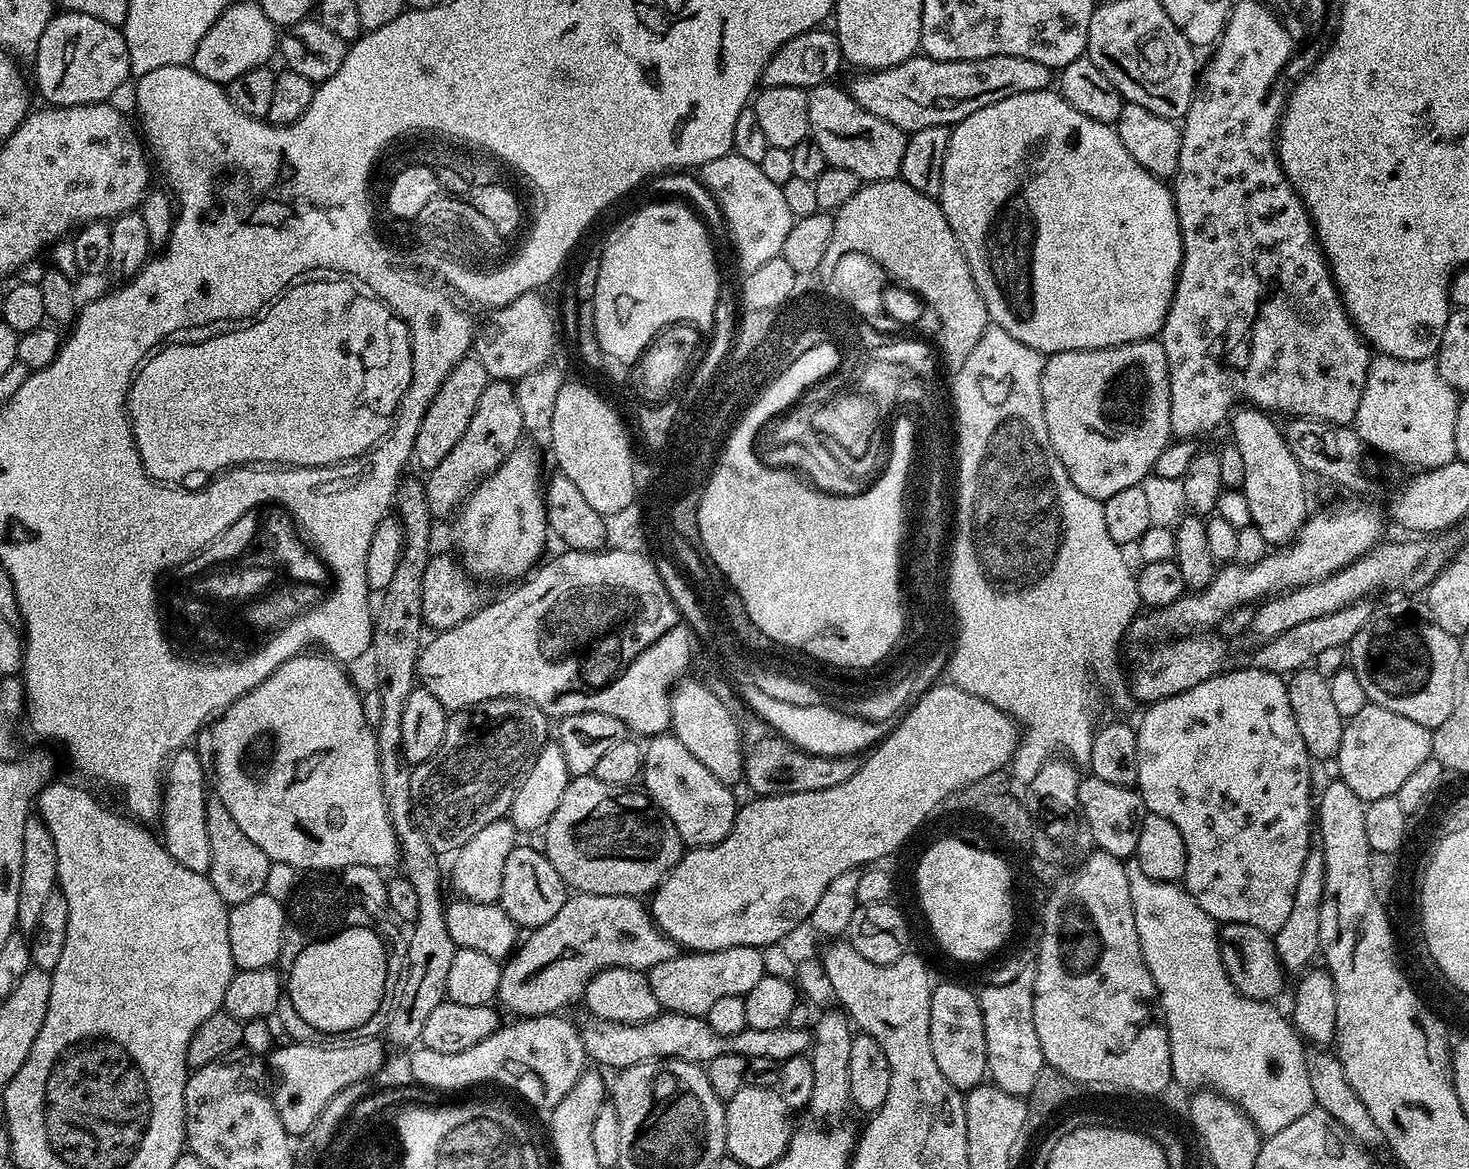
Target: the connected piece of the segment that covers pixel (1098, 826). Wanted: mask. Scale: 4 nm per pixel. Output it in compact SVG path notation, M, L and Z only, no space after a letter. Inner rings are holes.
M1088 774L1078 786L1078 802L1084 816L1086 828L1092 831L1096 839L1095 847L1099 851L1128 858L1138 846L1138 834L1142 834L1142 822L1146 815L1144 800L1136 788L1114 786L1114 782L1102 782L1102 778Z

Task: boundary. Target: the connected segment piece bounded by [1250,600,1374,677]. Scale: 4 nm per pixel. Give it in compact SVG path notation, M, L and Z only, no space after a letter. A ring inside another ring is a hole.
M1359 600L1334 614L1322 614L1322 618L1310 618L1310 622L1302 622L1286 630L1284 634L1278 634L1273 640L1265 640L1259 645L1260 649L1253 654L1250 660L1251 667L1261 668L1267 672L1276 672L1279 676L1287 677L1298 671L1315 665L1318 654L1323 654L1334 646L1344 648L1352 643L1354 634L1366 626L1366 622L1372 617L1374 608L1368 600Z

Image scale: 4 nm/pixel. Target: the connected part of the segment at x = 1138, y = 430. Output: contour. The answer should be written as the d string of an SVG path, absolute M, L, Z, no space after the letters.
M1159 339L1139 340L1113 348L1087 348L1077 352L1054 352L1045 359L1042 370L1042 414L1046 418L1046 430L1050 434L1050 446L1054 446L1054 454L1066 466L1066 474L1082 494L1090 494L1090 498L1098 501L1114 498L1122 490L1130 490L1135 484L1143 485L1144 479L1150 476L1158 456L1170 443L1172 427L1170 426L1170 378L1168 377L1168 363L1166 350Z

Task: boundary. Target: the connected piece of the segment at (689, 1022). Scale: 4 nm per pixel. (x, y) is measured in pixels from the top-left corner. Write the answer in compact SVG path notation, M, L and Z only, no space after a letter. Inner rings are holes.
M661 1011L659 1016L655 1016L654 1019L647 1020L641 1024L615 1024L609 1020L588 1018L585 1024L581 1023L579 1025L579 1030L585 1057L589 1061L597 1060L598 1063L612 1068L611 1070L619 1070L621 1068L629 1068L635 1064L644 1064L648 1060L666 1060L669 1058L707 1066L714 1058L718 1058L718 1054L738 1054L748 1060L753 1060L754 1058L774 1058L783 1062L795 1056L805 1055L812 1047L811 1031L807 1027L805 1029L792 1027L791 1023L777 1026L774 1030L754 1030L746 1027L738 1034L723 1036L715 1032L703 1016L687 1016L681 1012Z

